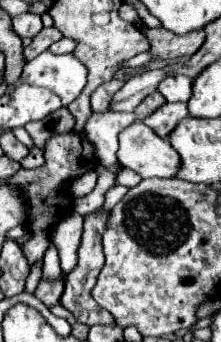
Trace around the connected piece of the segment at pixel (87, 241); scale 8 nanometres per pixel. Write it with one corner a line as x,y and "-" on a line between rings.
96,210
94,214
88,214
84,218
84,234
82,234
82,244
80,244
80,250
78,250
78,266
66,274
66,280
64,280
64,294
60,298
60,304
74,314
74,318
86,326
94,326
94,324
114,324
112,316
108,310
100,308
96,304
96,300
92,298
92,288
96,284
96,278
100,274
100,268
104,264
104,254
102,254
102,242
100,242
100,236
106,228
106,218
108,214
102,212
102,210

